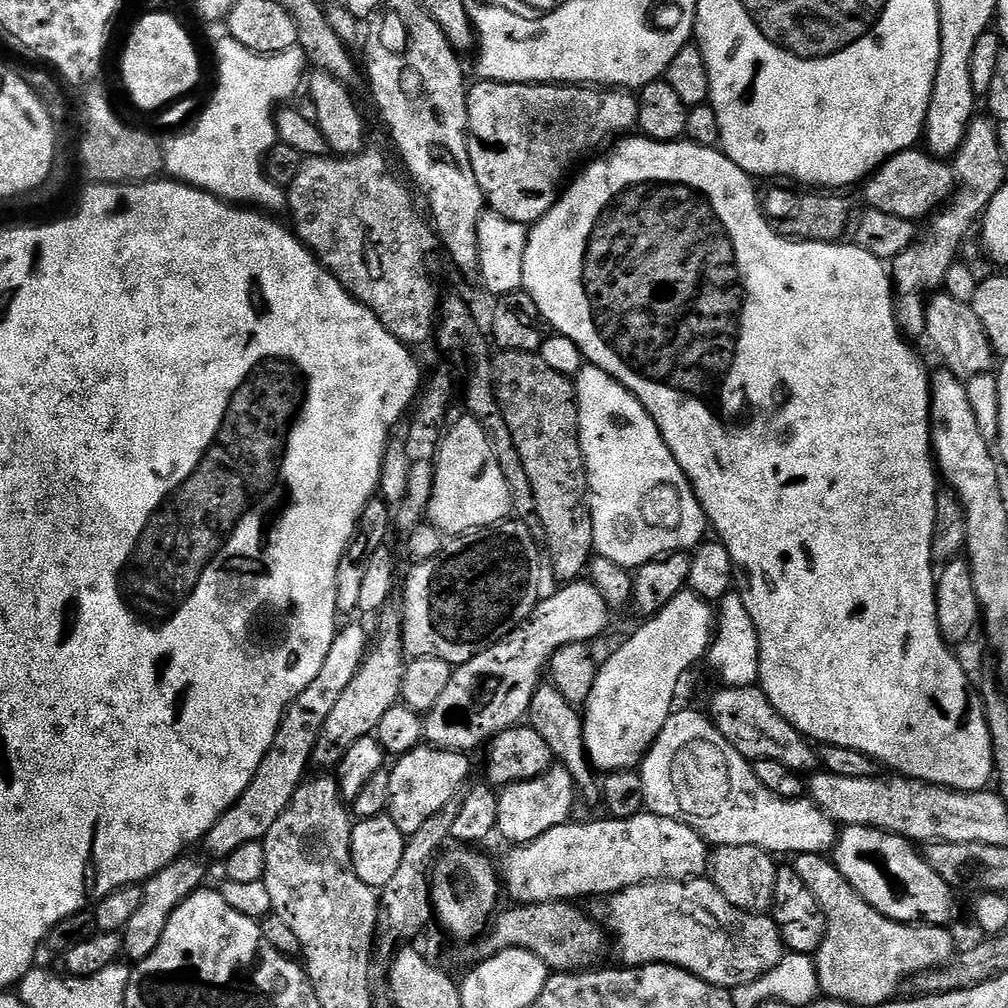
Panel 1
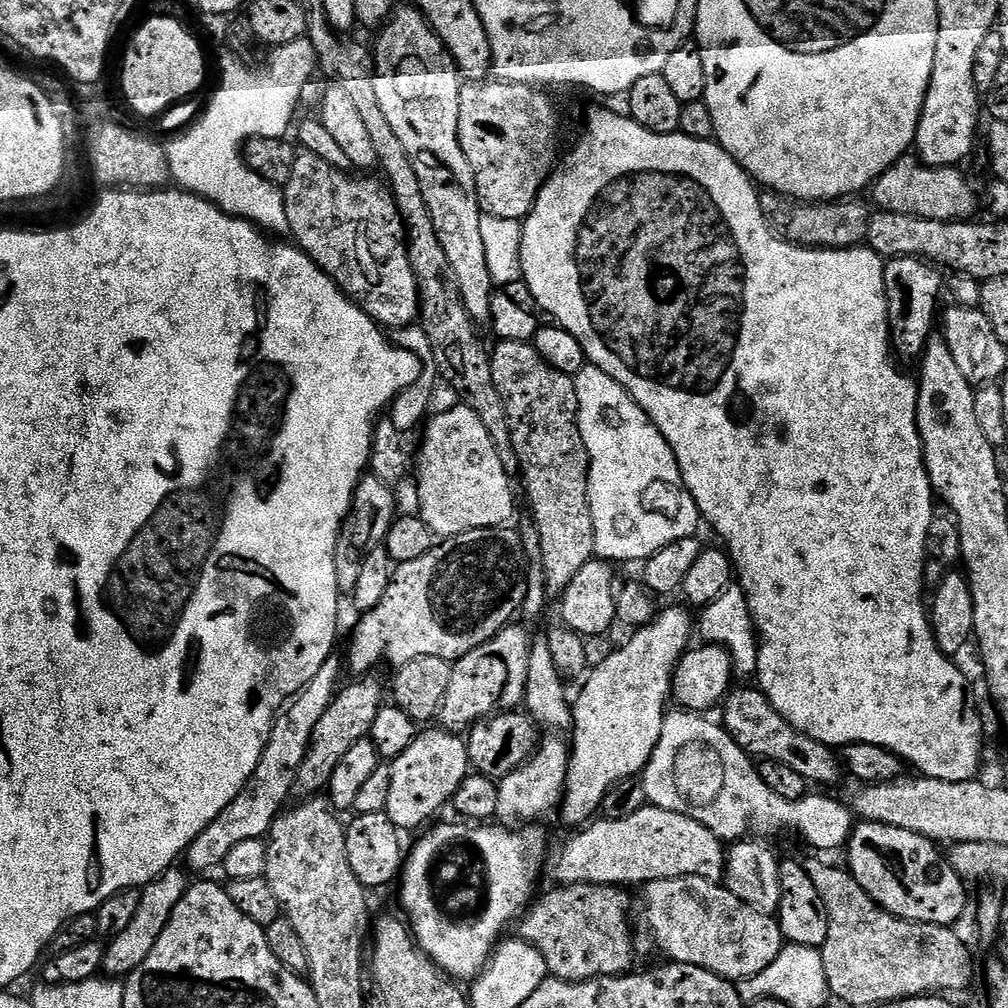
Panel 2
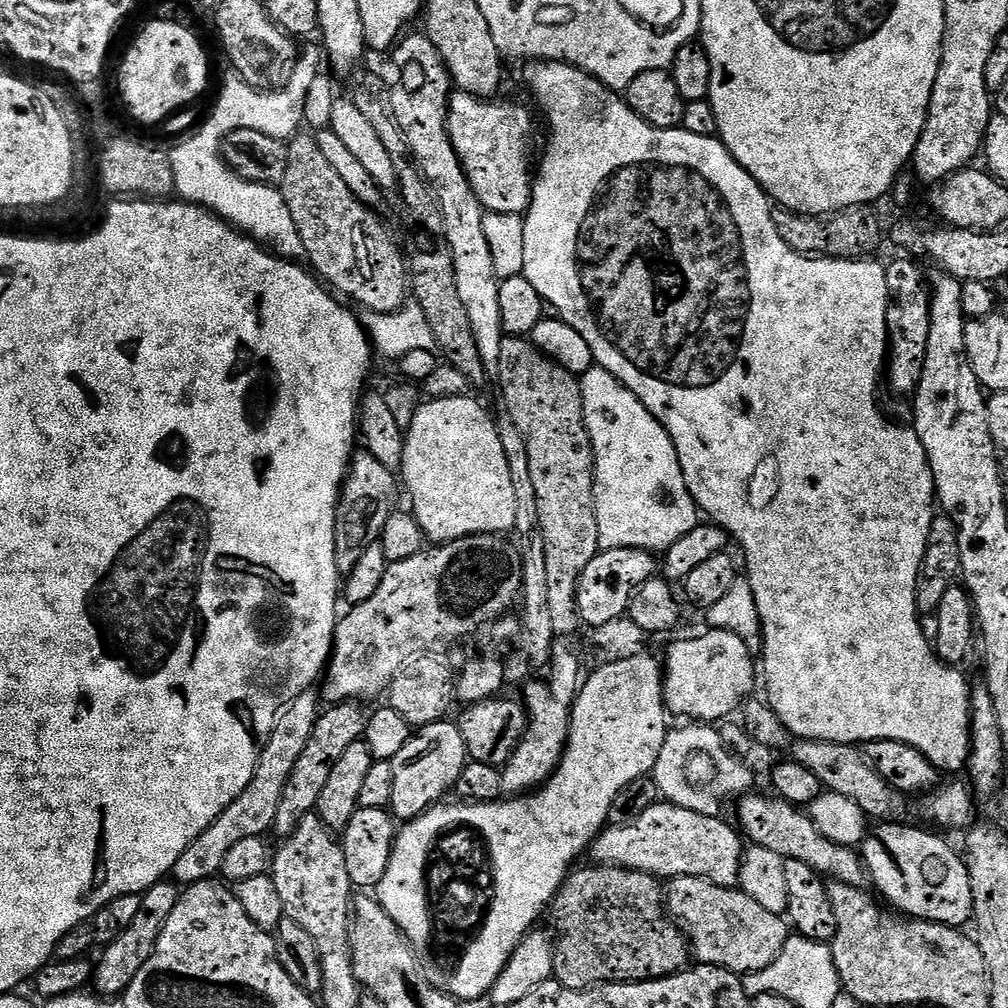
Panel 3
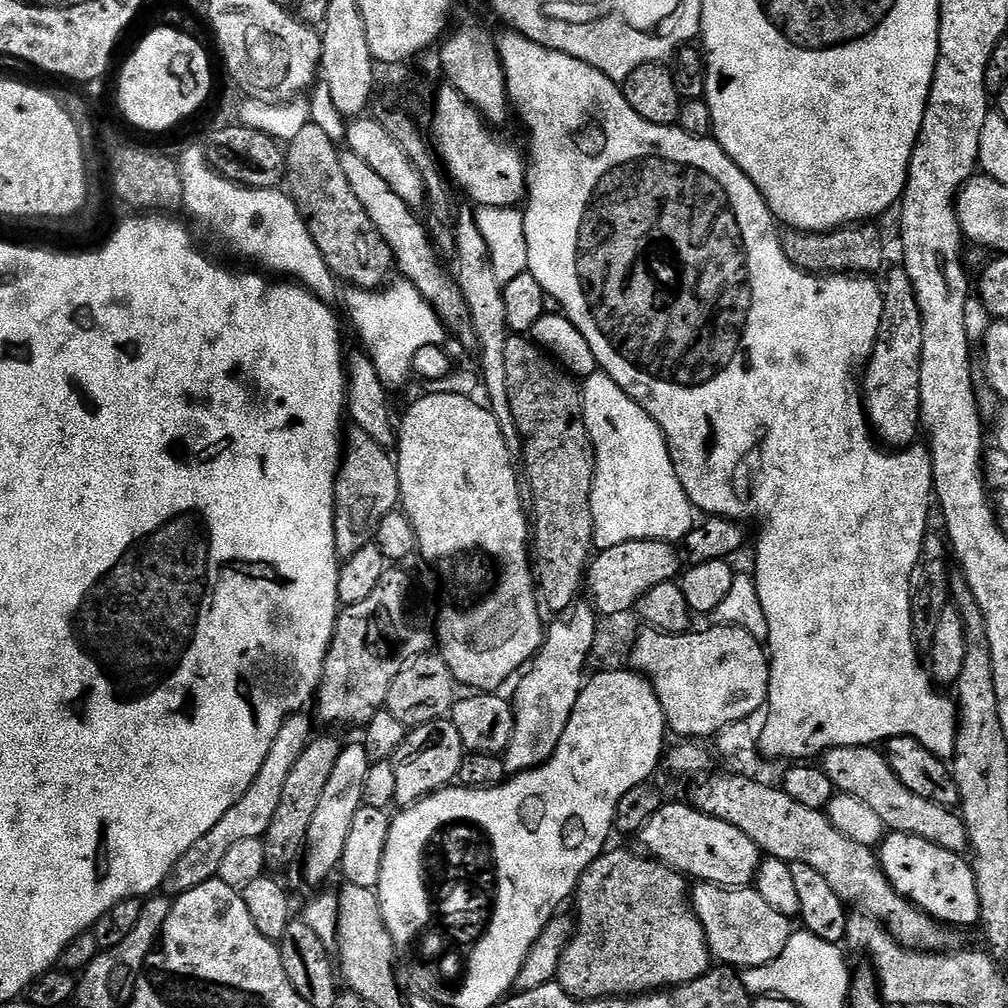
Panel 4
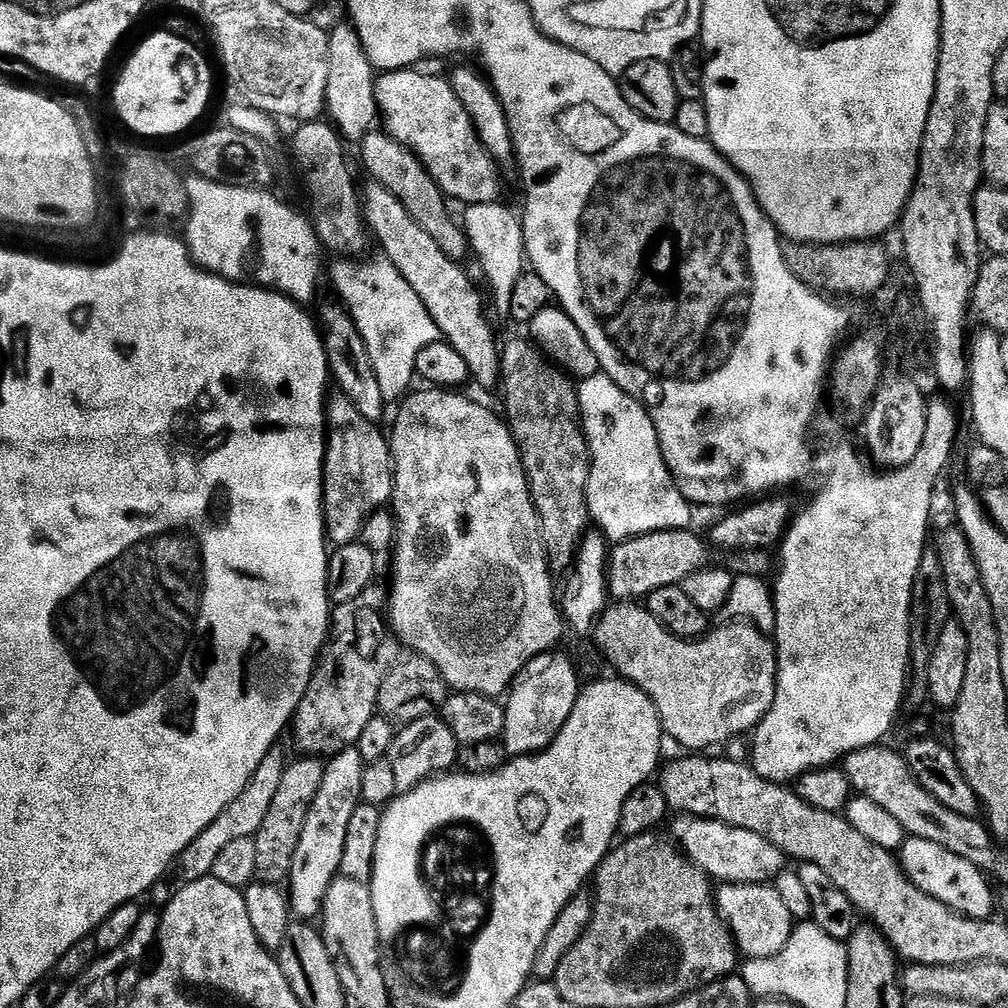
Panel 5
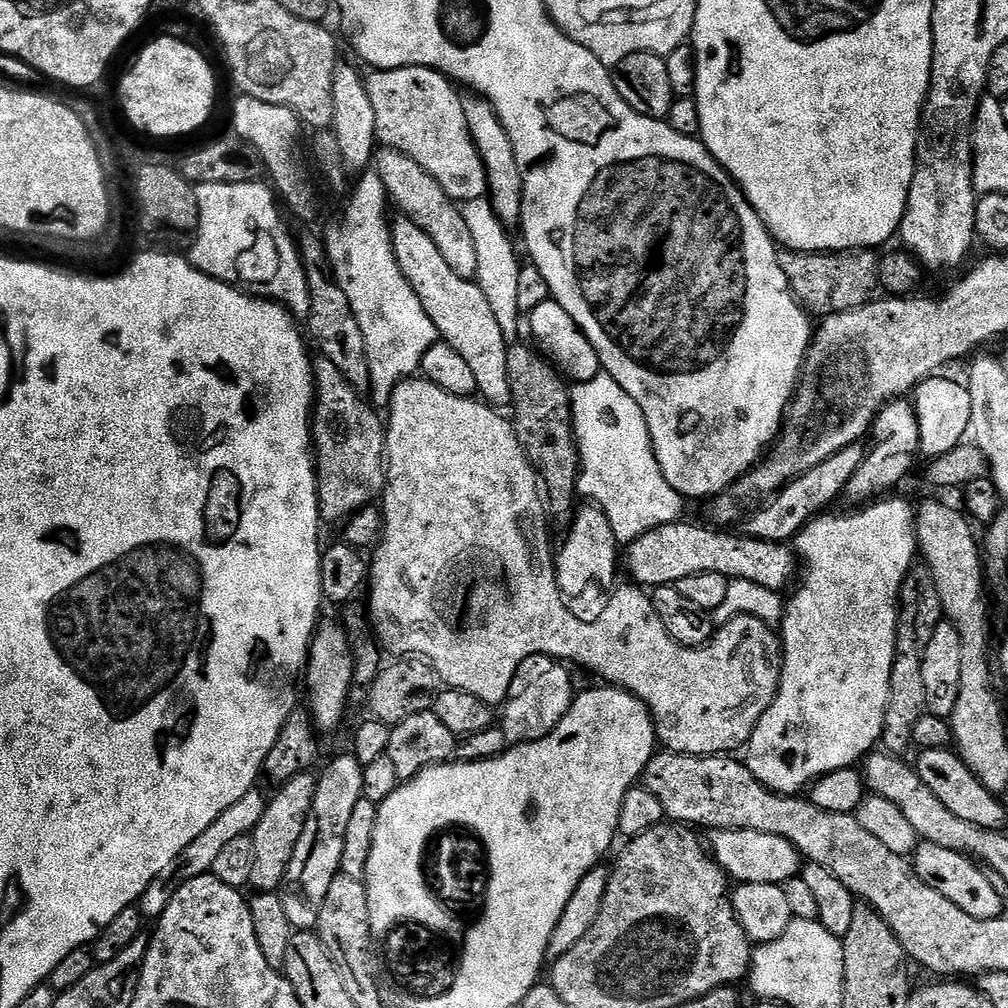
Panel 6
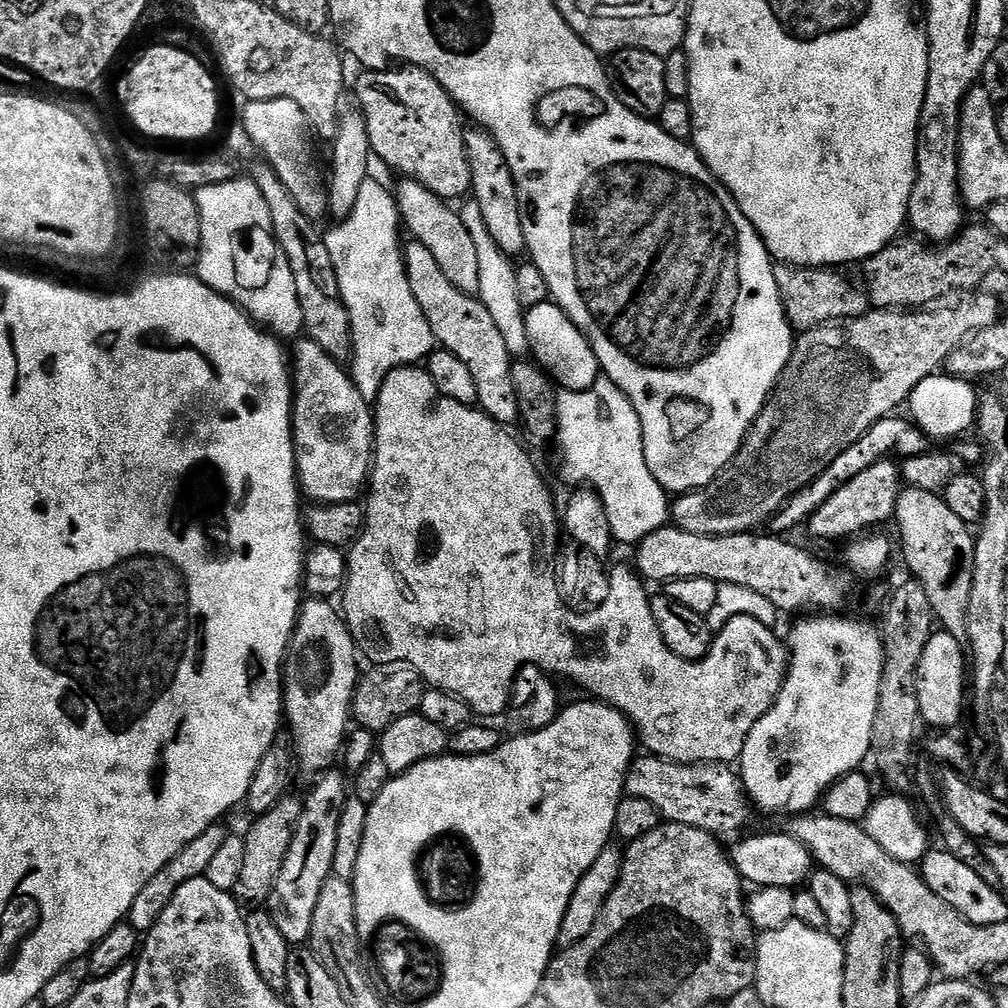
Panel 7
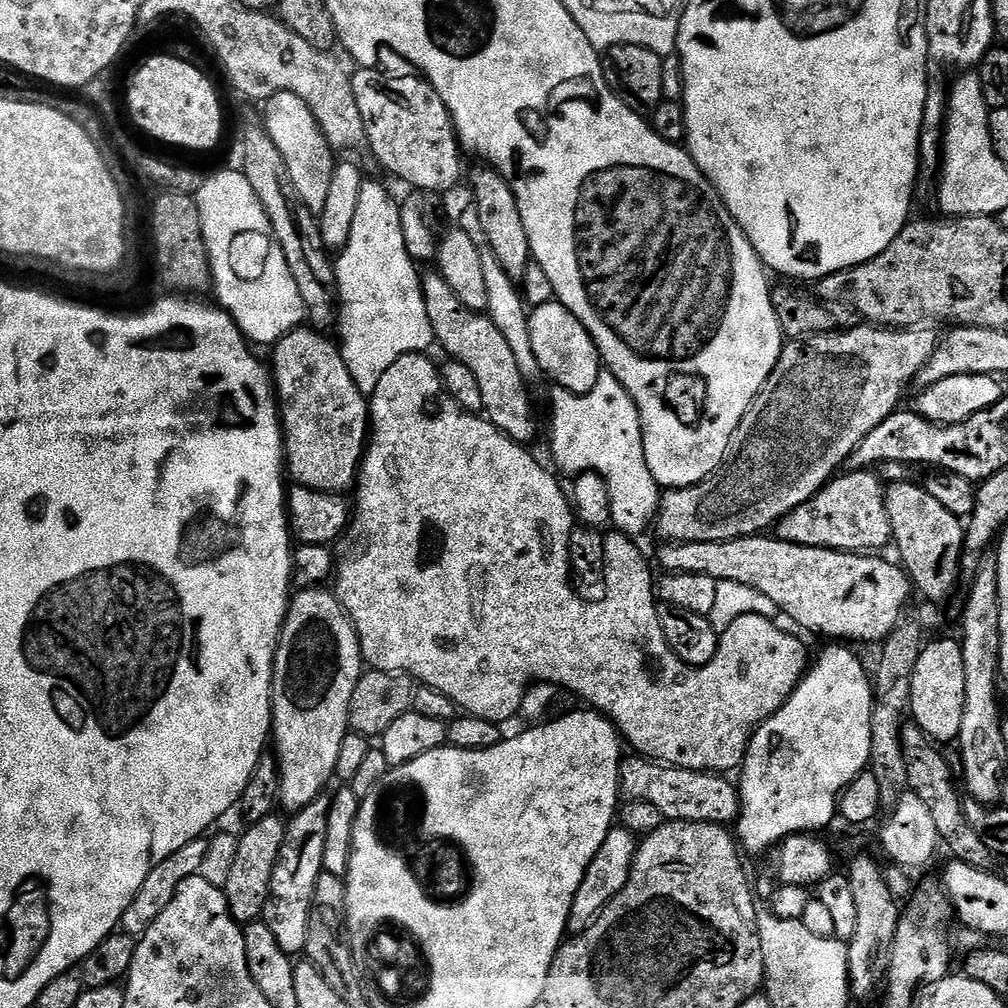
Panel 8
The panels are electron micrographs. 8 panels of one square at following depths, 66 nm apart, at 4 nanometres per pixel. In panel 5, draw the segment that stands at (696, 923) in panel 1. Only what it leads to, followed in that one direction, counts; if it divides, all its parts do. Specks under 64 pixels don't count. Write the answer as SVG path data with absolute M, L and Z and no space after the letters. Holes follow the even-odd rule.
M771 883L766 884L720 884L715 889L716 908L727 924L729 932L741 957L757 960L778 954L790 938L794 921L790 910Z

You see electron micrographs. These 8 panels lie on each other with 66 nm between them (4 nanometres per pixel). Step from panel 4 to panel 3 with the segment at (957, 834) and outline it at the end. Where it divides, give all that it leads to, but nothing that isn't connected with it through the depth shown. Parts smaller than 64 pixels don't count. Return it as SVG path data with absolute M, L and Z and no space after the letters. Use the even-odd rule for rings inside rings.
M752 698L743 705L744 720L752 731L752 736L764 748L788 748L793 744L791 759L797 760L810 774L818 774L818 782L821 789L842 794L842 798L850 798L864 815L875 818L880 822L900 822L905 819L904 800L905 793L898 792L885 780L878 778L874 770L866 762L859 747L838 742L822 742L821 740L796 740L789 736L780 726L780 719L774 714L774 710L768 707L763 699Z

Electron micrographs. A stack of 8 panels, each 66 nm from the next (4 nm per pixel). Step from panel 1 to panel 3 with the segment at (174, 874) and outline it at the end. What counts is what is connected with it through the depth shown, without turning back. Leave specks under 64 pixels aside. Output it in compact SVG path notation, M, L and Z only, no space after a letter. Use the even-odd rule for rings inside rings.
M165 878L153 888L147 888L140 896L138 915L134 917L134 922L130 922L130 930L126 930L126 934L122 934L122 938L107 945L101 951L104 953L100 956L100 964L98 960L95 965L94 988L101 997L123 997L130 982L134 982L134 978L138 978L138 970L142 970L142 966L146 966L150 954L154 954L154 946L162 934L162 926L166 926L166 921L174 911L174 906L178 906L180 893L181 889L171 879Z

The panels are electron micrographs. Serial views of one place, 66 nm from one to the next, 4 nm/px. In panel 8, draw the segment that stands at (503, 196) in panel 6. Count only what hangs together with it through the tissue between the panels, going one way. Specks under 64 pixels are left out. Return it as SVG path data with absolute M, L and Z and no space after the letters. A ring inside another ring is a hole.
M480 166L472 172L472 192L476 195L474 206L478 210L478 219L482 221L482 230L494 250L494 258L502 265L502 270L511 280L523 281L526 266L532 260L530 238L526 238L526 226L522 226L522 213L518 211L518 202L514 190L508 185L508 179L491 166Z

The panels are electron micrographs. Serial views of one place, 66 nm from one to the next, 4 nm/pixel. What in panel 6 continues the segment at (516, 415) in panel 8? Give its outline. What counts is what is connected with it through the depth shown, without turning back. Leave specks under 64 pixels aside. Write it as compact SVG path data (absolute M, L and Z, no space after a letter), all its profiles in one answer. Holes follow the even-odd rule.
M393 219L390 227L394 258L400 272L406 282L410 282L414 294L418 294L418 302L422 302L422 310L430 322L434 322L439 339L462 354L474 373L476 391L485 401L507 401L512 395L508 381L510 340L502 334L502 328L495 321L494 312L490 310L490 304L486 302L479 284L454 274L450 266L446 266L442 254L438 254L438 248L429 236L409 220Z

